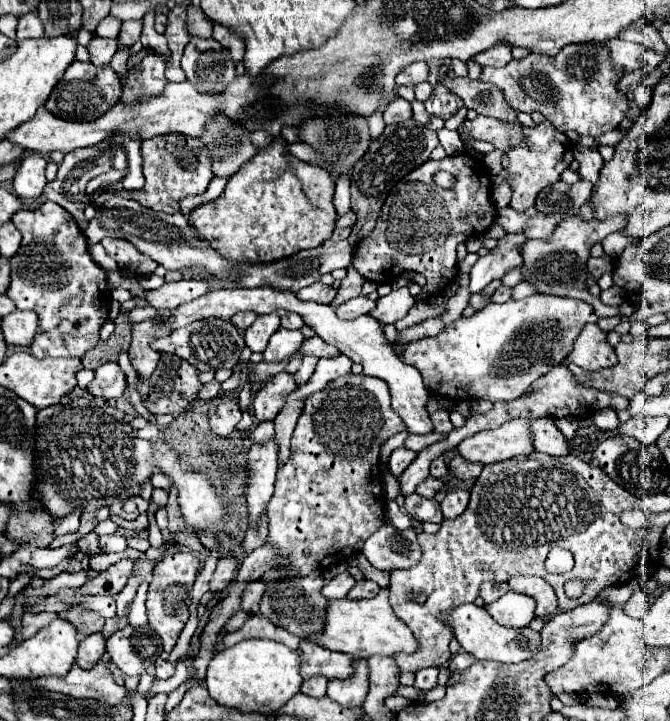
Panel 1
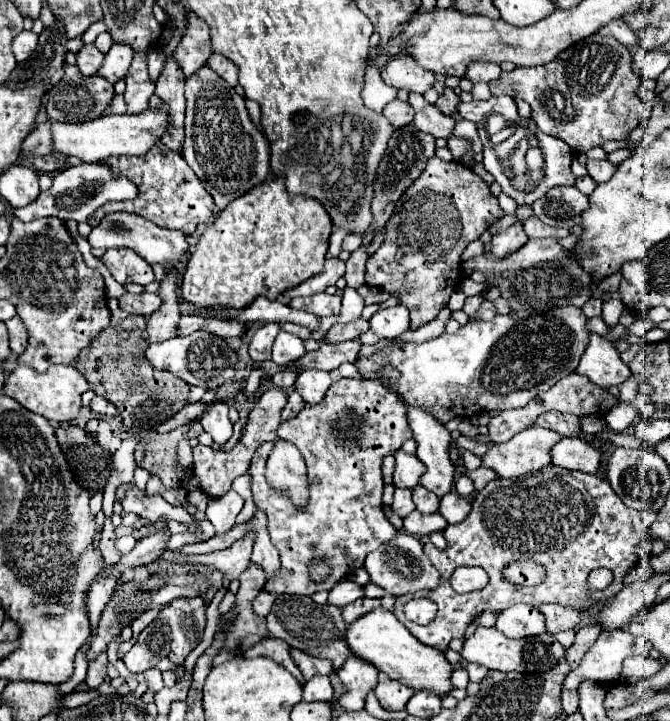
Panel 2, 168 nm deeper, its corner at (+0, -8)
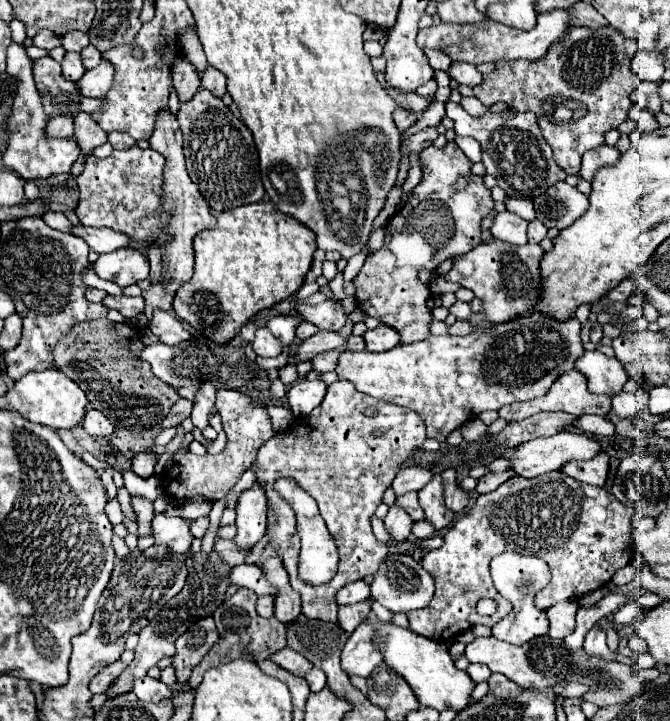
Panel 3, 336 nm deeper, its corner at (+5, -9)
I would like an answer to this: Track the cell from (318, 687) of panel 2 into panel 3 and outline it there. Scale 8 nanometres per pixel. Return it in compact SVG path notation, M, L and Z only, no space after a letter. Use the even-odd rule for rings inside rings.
M312 668L306 674L306 682L310 684L312 692L320 692L326 686L326 676L324 676L324 672L320 672L320 668Z

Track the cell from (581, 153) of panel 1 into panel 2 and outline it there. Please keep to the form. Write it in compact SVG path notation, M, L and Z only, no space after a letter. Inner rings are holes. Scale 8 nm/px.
M589 159L589 161L587 161L587 171L589 171L589 175L591 175L591 179L593 179L595 183L603 183L603 181L609 181L609 179L613 177L615 165L609 163L607 159L603 159L603 161Z

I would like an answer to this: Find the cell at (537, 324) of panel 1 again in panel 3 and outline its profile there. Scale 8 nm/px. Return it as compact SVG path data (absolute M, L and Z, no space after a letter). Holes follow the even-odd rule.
M544 314L522 316L516 320L508 320L504 324L490 326L486 330L472 332L468 336L430 336L422 342L412 344L398 344L386 352L342 352L336 374L342 380L348 380L356 386L356 390L370 394L374 398L388 400L398 406L412 408L424 420L428 438L438 442L446 442L448 434L462 426L466 420L486 412L486 410L500 410L506 404L518 400L532 400L544 396L554 380L572 370L574 362L584 354L582 340L580 340L580 322L570 318L566 322L552 320Z

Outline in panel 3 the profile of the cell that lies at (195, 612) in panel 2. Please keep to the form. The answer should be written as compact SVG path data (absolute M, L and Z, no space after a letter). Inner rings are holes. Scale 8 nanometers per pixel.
M204 618L196 622L196 626L198 628L190 628L176 640L176 654L172 658L172 664L176 668L176 678L182 690L186 688L196 664L200 664L200 660L218 640L218 632L212 618Z

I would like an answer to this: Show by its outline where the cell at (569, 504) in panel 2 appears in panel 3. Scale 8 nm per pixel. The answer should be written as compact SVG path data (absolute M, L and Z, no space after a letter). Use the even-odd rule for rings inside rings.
M548 472L536 478L510 478L494 492L482 494L474 508L460 516L444 534L442 548L424 556L422 566L434 578L436 594L430 606L408 614L410 630L438 642L450 642L476 624L492 628L508 616L512 604L500 598L488 568L490 560L502 552L530 554L550 566L552 580L534 598L540 610L562 600L578 600L606 586L614 572L632 560L626 558L634 550L630 534L632 516L634 510L620 504L604 488L578 482L564 472ZM480 598L492 598L498 610L492 616L480 616L474 610Z

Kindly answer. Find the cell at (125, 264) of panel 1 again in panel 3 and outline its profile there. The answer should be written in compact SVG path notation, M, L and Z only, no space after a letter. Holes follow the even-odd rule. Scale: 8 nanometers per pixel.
M120 248L108 254L100 254L94 262L94 270L100 278L112 280L122 288L148 278L148 262L144 254L132 248Z

